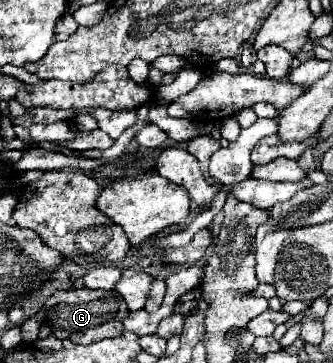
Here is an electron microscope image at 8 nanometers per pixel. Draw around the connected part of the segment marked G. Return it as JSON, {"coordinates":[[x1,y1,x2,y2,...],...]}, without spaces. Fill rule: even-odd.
{"coordinates":[[88,288,60,290,60,292,52,294,46,300,46,304,42,306,42,310,22,326,22,336,24,336,26,344,34,342,38,336,38,328,42,324,46,324,52,328,54,336,60,340,74,340,74,344,92,344,92,342,98,342,102,338,118,336,124,330,122,320,126,318,126,314,128,314,126,302,122,300,122,296,118,296,116,290,108,290,108,292,88,290],[106,298,110,298,110,300,106,300]]}

